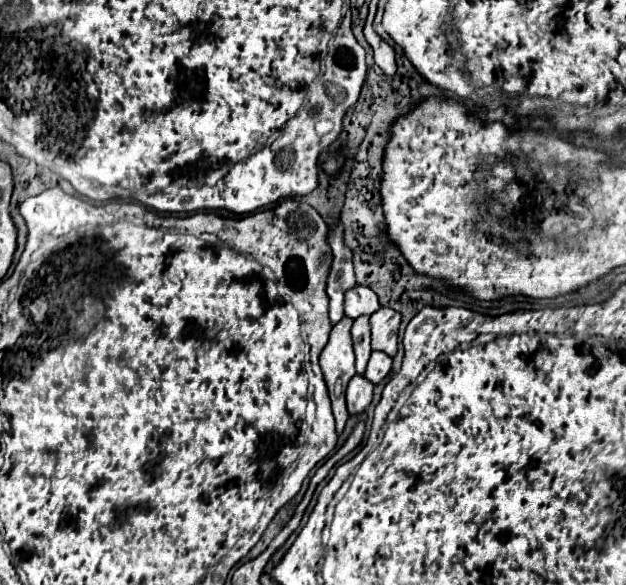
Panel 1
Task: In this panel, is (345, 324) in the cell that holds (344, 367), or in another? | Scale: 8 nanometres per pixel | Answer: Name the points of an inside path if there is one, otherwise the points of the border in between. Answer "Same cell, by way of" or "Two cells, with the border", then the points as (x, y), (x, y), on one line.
Same cell, by way of (340, 356)

